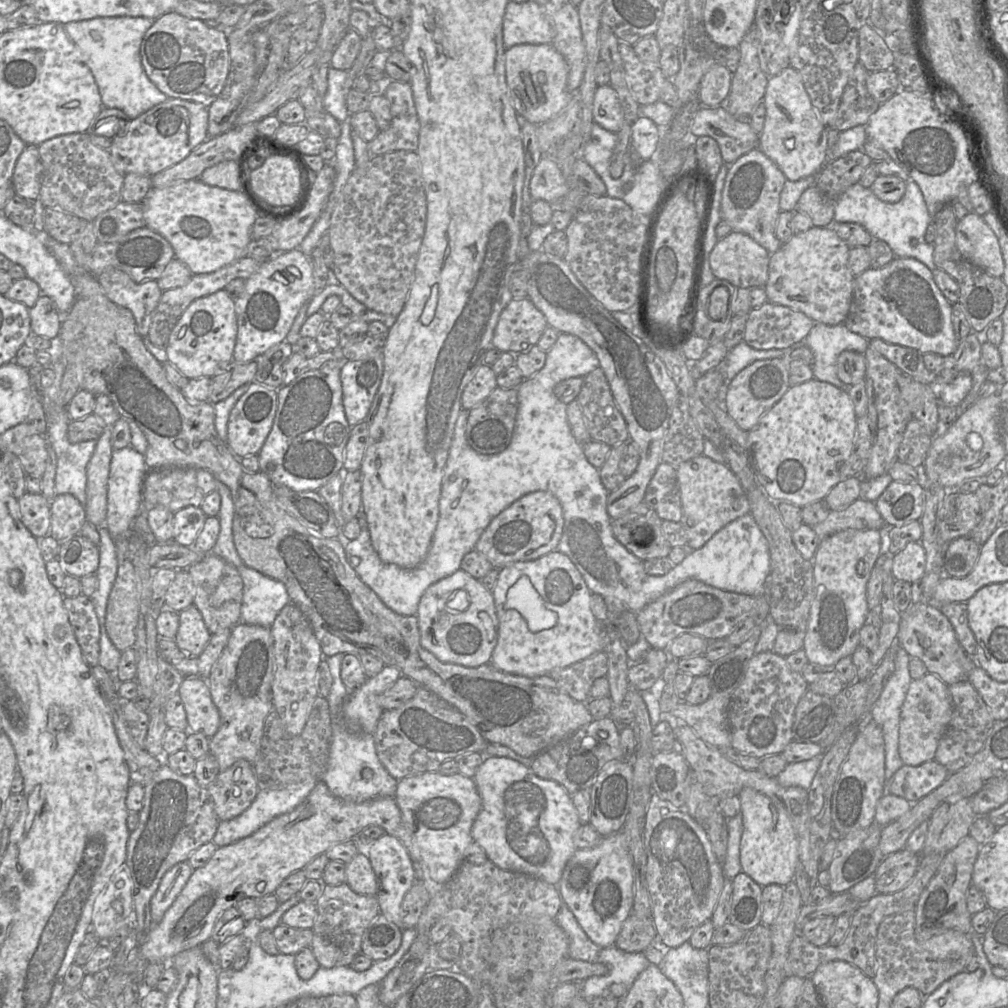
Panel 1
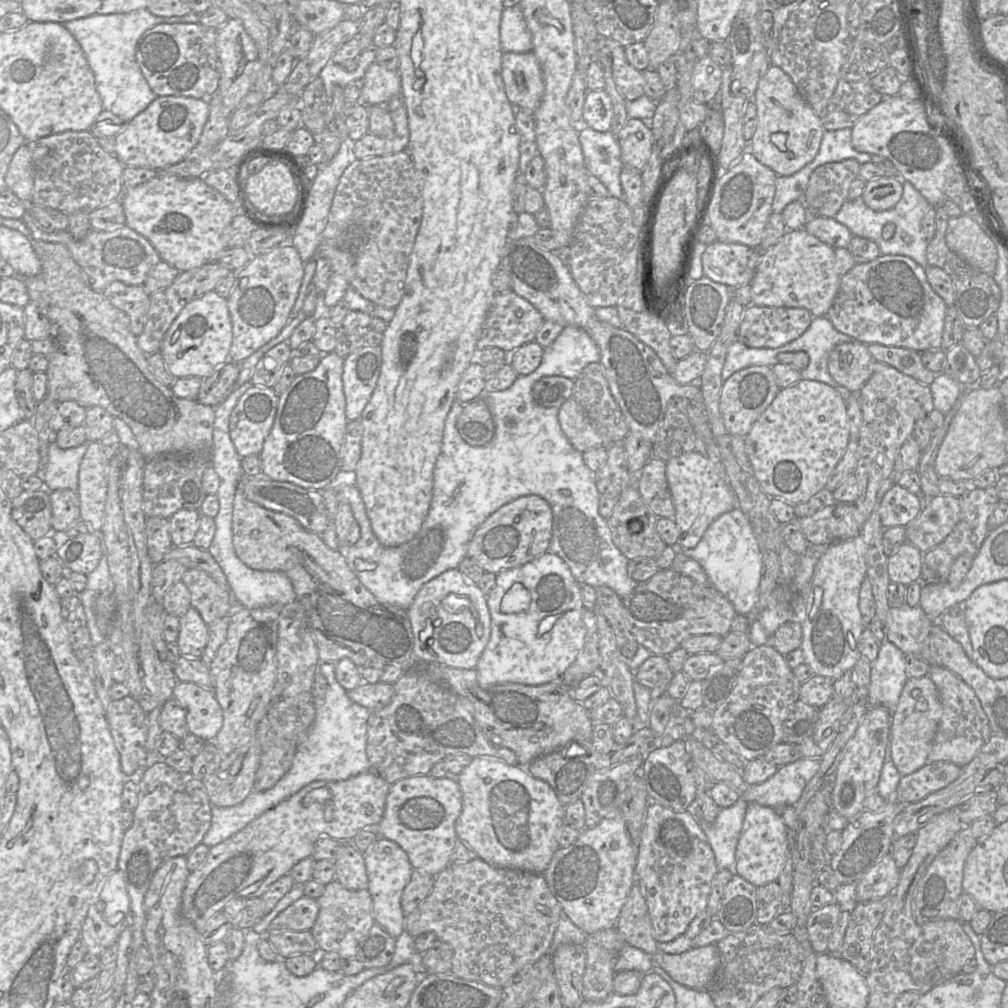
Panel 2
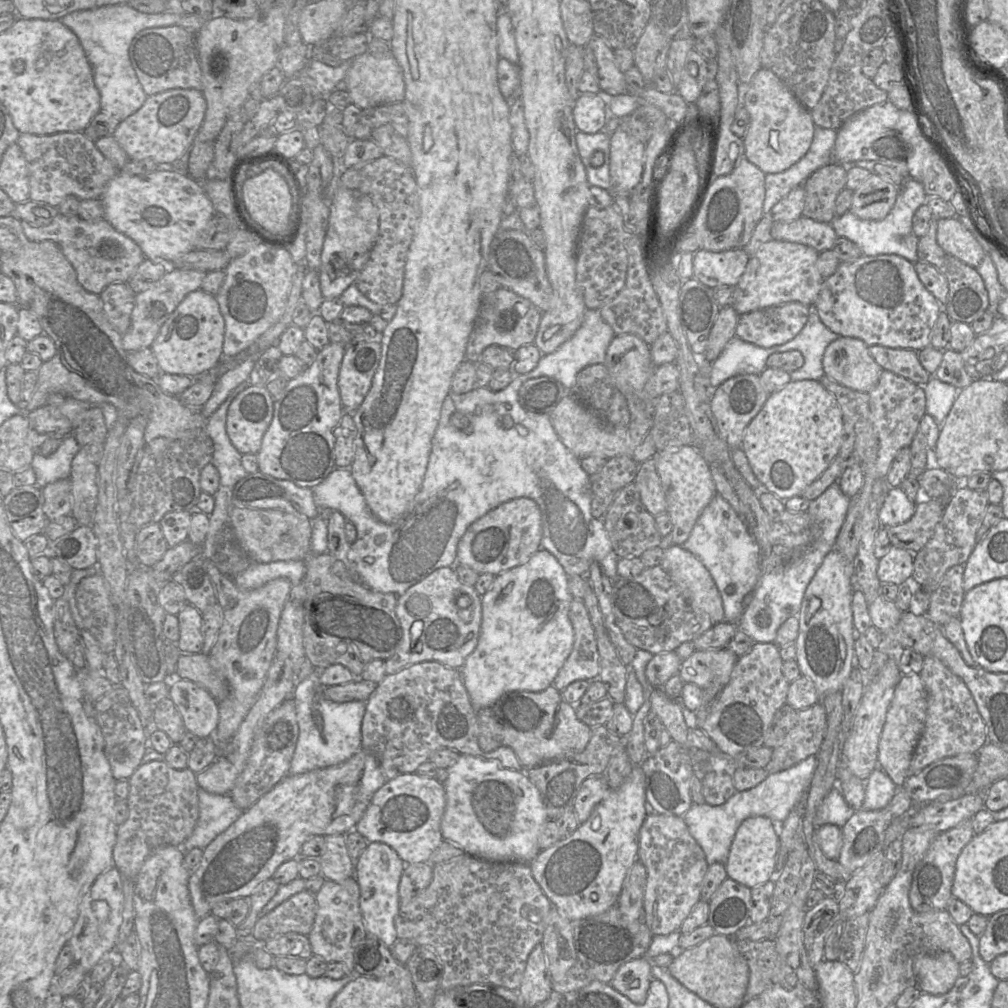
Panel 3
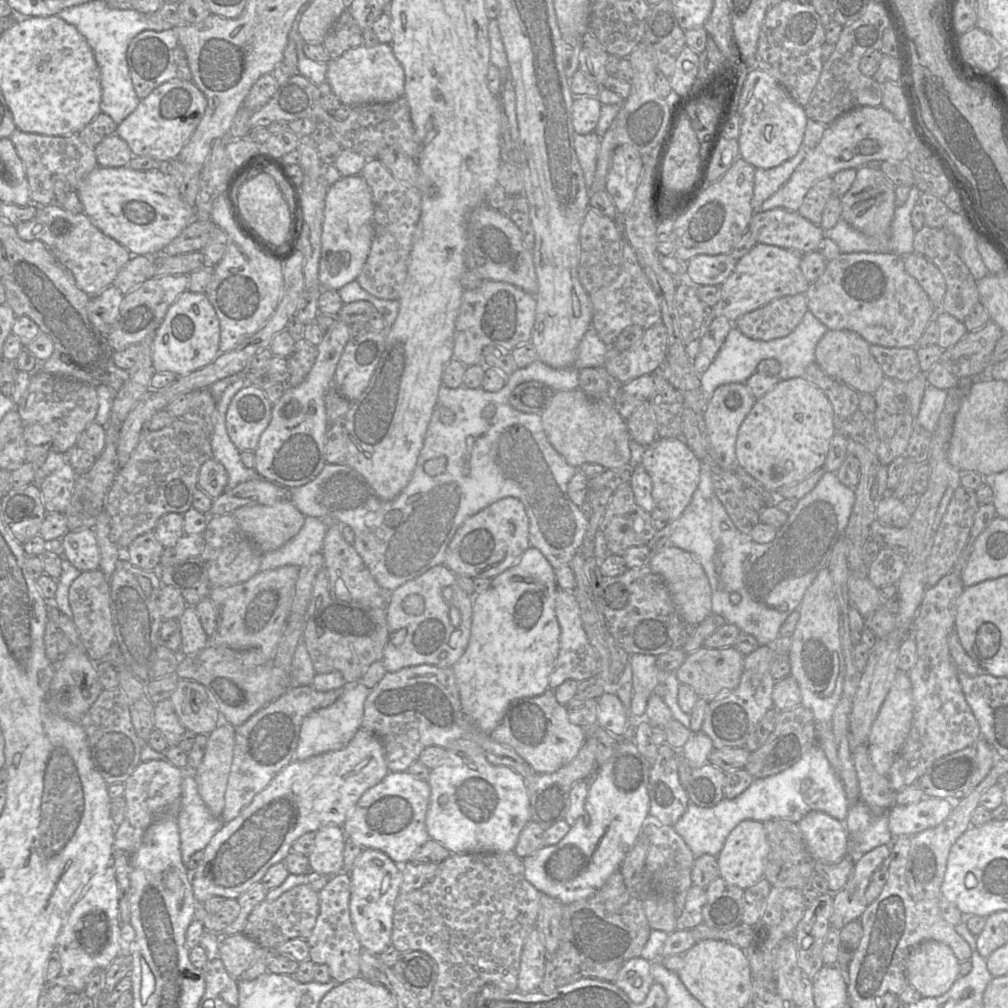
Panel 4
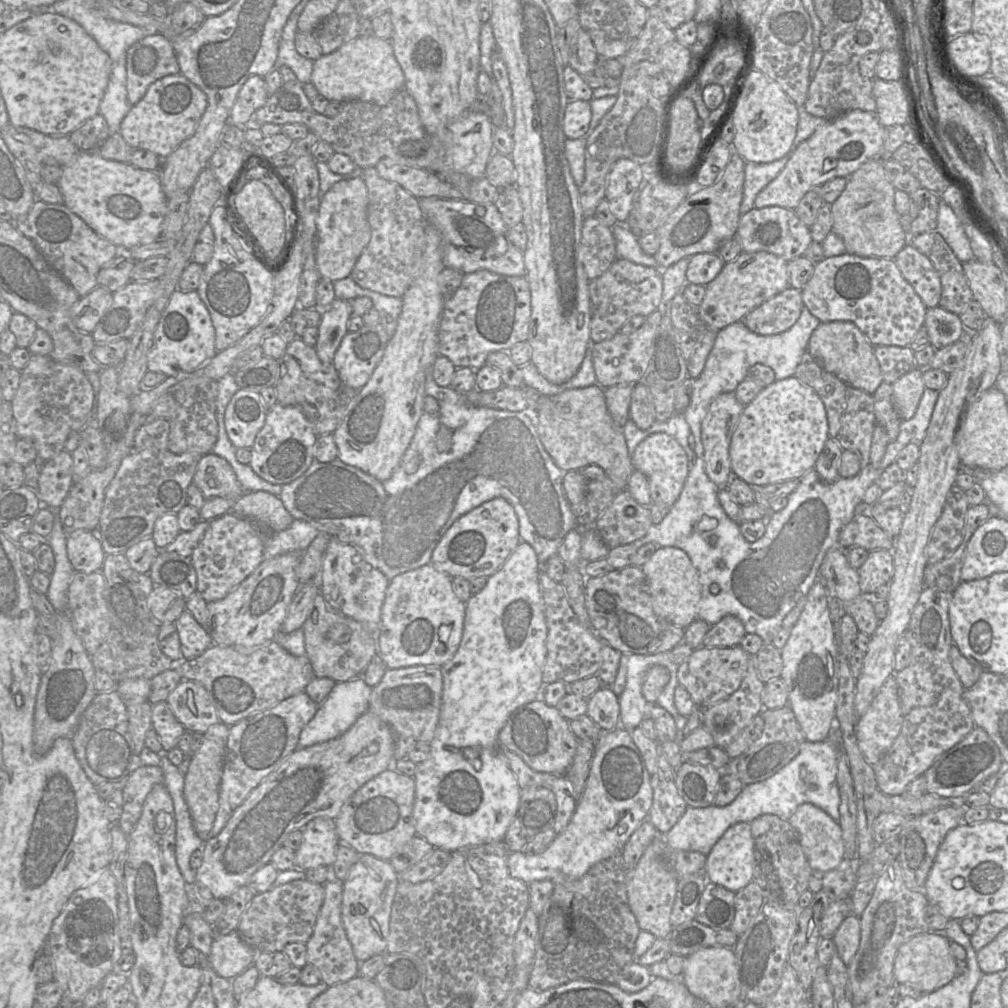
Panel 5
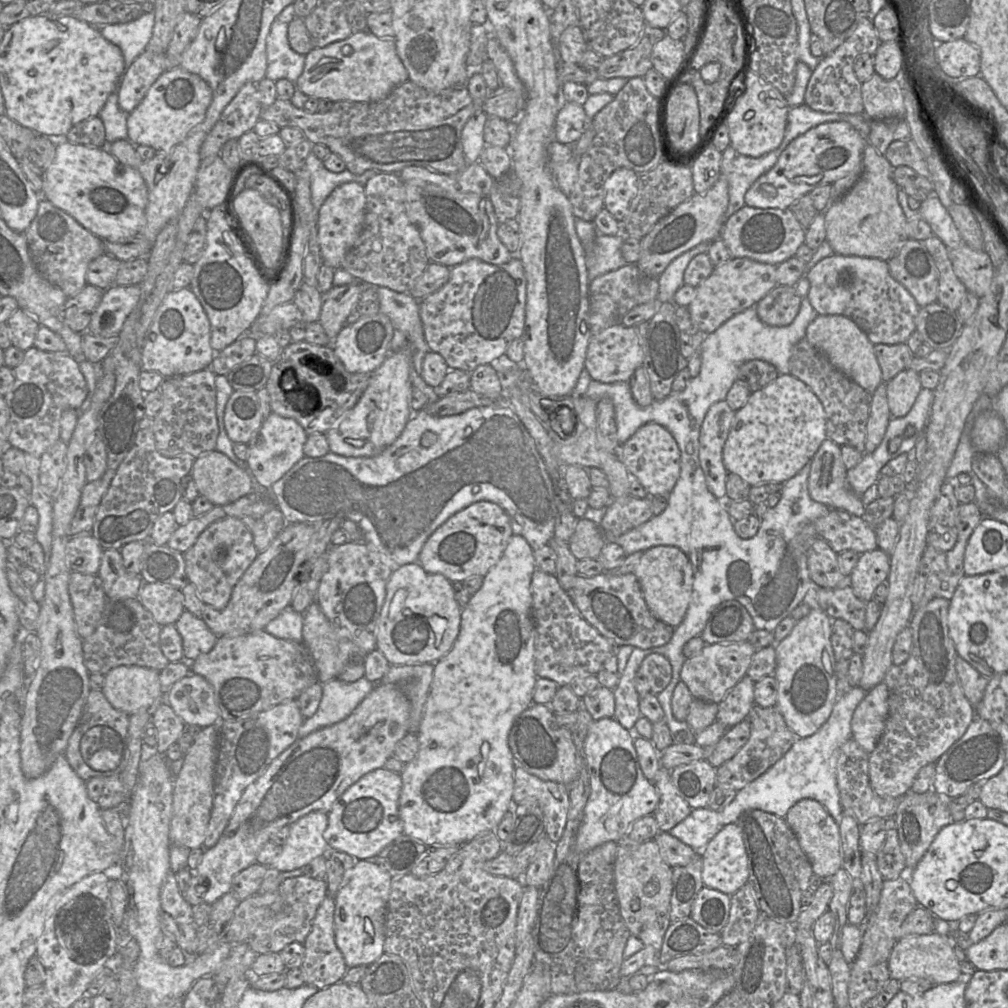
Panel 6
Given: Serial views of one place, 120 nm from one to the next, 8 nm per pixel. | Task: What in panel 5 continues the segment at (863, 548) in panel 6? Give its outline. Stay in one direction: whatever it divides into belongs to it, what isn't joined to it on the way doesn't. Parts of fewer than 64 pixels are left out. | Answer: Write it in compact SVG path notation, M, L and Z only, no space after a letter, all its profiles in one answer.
M855 514L841 530L837 547L849 550L861 547L867 551L893 551L895 538L888 535L869 514Z

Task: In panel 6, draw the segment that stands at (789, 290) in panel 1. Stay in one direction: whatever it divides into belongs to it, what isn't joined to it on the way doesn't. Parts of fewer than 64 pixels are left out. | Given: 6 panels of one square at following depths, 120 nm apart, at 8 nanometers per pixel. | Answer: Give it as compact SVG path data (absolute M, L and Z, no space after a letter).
M732 257L715 266L710 276L696 287L695 298L687 308L692 322L706 336L734 315L755 306L776 285L776 265Z

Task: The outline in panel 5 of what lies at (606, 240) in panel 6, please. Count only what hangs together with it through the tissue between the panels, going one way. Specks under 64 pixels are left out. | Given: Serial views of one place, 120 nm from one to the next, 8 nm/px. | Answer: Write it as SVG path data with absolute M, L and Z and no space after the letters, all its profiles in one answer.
M627 222L615 224L611 229L616 242L616 259L626 259L643 266L659 268L653 255L642 251L638 238L629 230Z

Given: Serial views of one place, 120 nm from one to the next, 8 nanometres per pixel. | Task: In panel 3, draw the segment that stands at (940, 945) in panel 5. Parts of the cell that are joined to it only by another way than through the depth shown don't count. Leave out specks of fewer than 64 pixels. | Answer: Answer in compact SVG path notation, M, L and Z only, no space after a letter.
M949 952L925 953L917 956L913 963L917 987L927 994L947 993L960 976L959 965Z

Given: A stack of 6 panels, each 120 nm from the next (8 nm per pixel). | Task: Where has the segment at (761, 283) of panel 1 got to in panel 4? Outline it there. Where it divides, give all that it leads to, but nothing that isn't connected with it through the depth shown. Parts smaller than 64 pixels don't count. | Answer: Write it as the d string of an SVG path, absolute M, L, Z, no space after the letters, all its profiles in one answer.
M699 254L687 261L687 273L696 285L720 286L732 273L737 260L730 254Z

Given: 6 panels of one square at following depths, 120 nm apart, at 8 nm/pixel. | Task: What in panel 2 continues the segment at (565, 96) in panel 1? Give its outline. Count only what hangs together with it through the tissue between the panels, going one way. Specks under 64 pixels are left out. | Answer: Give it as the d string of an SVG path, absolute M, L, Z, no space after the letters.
M505 52L502 79L510 103L534 113L544 92L541 67L534 53Z

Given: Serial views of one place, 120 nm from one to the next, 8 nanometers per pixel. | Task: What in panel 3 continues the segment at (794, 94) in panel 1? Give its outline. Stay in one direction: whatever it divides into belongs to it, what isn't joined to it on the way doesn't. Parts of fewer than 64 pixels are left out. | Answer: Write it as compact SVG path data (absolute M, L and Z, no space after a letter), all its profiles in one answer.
M761 68L743 90L743 105L750 114L750 123L743 139L744 157L765 174L779 173L798 162L809 150L813 140L815 124L808 110L780 78L767 68Z

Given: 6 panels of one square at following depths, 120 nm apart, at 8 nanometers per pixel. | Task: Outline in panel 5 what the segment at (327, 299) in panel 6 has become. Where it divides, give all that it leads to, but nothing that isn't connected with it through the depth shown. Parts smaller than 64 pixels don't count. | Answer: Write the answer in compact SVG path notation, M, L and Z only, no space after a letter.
M335 298L330 306L321 311L315 349L321 362L332 363L336 350L348 333L347 324L352 310L349 301Z

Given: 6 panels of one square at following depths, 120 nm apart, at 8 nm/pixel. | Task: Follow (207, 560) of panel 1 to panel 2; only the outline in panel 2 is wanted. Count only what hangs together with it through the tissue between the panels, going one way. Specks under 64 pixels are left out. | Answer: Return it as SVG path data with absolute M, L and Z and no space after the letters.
M190 568L181 581L191 594L194 607L208 625L229 615L231 592L218 585L209 574L197 568Z

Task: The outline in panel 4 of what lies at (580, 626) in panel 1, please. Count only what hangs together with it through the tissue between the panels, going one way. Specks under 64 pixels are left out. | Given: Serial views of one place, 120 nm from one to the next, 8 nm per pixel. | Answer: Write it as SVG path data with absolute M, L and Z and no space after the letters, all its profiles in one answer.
M530 546L512 566L492 578L484 592L473 597L470 639L465 652L452 669L464 714L488 735L500 724L513 700L540 696L549 689L561 634L555 613L558 588L554 567L538 548Z

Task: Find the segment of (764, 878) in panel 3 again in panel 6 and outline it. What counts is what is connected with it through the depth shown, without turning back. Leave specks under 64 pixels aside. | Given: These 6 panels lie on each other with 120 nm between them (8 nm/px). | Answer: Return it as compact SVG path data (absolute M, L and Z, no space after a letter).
M735 823L725 825L701 850L704 886L732 896L748 883L749 863L740 828Z

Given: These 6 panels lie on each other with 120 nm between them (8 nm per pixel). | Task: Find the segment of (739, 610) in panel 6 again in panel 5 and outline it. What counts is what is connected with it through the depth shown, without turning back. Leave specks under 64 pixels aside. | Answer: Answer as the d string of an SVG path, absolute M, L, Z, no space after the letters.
M726 615L719 622L711 625L702 641L702 646L738 646L746 634L742 622L737 617Z

